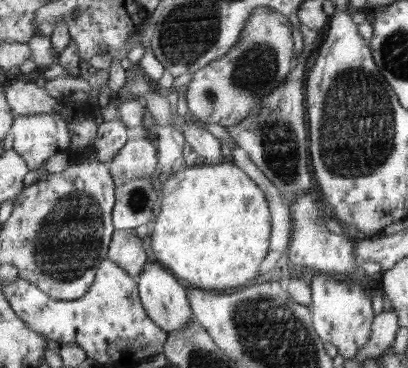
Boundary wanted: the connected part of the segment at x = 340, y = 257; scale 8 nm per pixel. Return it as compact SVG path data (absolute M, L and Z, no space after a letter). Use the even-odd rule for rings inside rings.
M307 194L294 200L294 204L290 206L293 217L292 242L288 254L292 258L294 264L300 266L308 266L308 268L316 268L316 272L336 275L340 277L350 277L354 274L354 256L352 256L352 244L349 238L344 235L330 234L320 218L318 218L318 202L314 200L312 194Z

